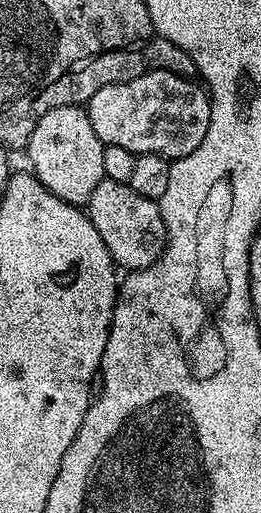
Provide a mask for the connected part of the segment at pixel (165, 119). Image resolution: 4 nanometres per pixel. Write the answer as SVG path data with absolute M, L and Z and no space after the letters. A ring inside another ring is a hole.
M152 70L143 76L135 76L135 80L99 88L87 104L87 113L91 128L95 128L95 136L99 136L106 146L127 148L127 152L135 155L162 154L165 158L176 160L195 152L195 148L203 144L203 136L207 136L207 128L211 124L212 107L210 95L193 78L172 74L170 70Z

